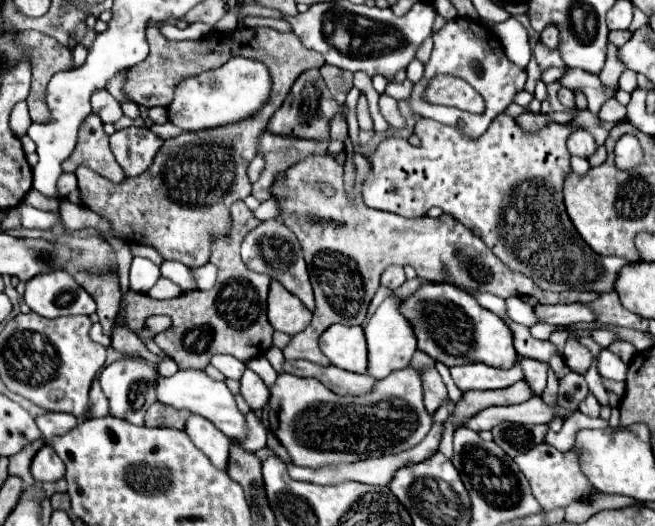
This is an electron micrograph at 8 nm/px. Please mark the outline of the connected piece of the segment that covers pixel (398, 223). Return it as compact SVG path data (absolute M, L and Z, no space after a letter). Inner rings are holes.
M330 154L310 156L286 170L286 182L272 184L272 196L278 198L282 208L282 222L296 234L304 260L308 266L310 282L316 298L316 312L306 330L292 336L292 342L284 348L286 360L310 360L320 366L328 366L330 360L322 360L318 338L332 324L360 326L364 324L370 300L378 290L380 274L390 264L410 264L418 276L430 282L442 282L442 266L450 270L456 286L466 290L484 290L500 298L510 296L536 296L542 304L572 304L590 302L598 294L590 292L544 292L532 278L522 272L510 270L494 252L464 224L450 214L438 218L402 218L392 212L368 208L362 194L354 204L348 204L342 192L342 164L334 164ZM338 182L334 196L322 192L322 184ZM334 250L334 252L326 252Z

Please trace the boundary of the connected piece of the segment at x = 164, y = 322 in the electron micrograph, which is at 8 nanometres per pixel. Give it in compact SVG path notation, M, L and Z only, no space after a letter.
M155 315L149 317L146 322L146 330L143 334L143 339L147 340L154 337L156 334L167 330L171 326L171 319L164 315Z

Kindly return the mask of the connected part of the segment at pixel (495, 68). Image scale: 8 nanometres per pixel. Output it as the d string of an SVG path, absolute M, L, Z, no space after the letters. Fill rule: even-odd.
M454 18L450 20L440 32L436 32L434 36L434 50L430 56L430 62L425 64L424 75L418 84L414 84L412 96L410 96L410 104L412 110L424 118L434 118L442 124L450 124L454 126L460 118L466 122L466 134L468 136L480 136L488 124L502 114L516 98L518 92L524 90L524 82L526 82L526 70L512 64L504 50L500 40L494 36L494 32L486 30L484 24L480 24L478 20L466 20L466 18ZM438 74L446 74L446 76L454 76L466 80L476 92L480 92L480 96L486 102L486 110L482 114L472 114L472 112L462 112L458 108L448 108L448 106L438 106L438 104L428 104L423 98L426 87L429 82Z

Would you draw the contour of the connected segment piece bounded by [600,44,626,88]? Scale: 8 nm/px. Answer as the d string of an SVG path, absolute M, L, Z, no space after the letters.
M608 44L608 58L606 58L606 66L600 72L600 80L606 88L618 88L618 78L620 74L626 70L626 64L620 60L618 56L618 48L614 44Z

